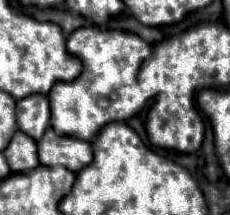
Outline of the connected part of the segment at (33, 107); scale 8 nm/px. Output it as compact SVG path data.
M35 93L17 101L17 125L23 133L39 141L49 127L49 101L45 95Z

